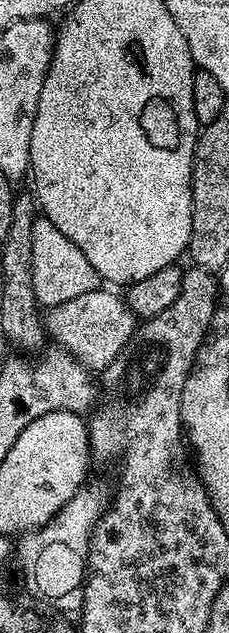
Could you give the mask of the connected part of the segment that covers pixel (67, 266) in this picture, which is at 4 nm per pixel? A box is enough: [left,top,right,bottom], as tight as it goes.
[30,219,100,307]

